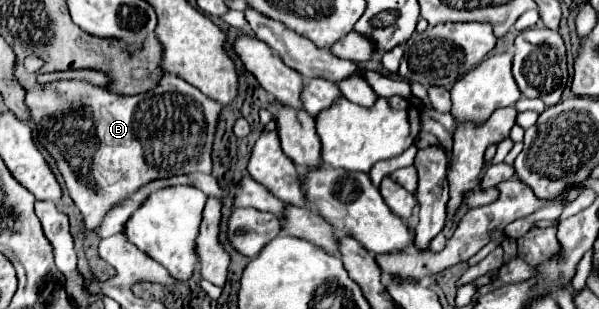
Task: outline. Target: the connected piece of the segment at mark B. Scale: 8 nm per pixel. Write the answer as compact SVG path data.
M164 73L158 87L146 95L114 95L106 87L86 81L52 81L28 89L26 105L30 109L30 121L38 133L38 141L54 157L56 167L66 181L66 189L80 209L88 231L102 221L104 213L112 205L132 195L150 179L212 171L210 149L222 105L180 77Z

